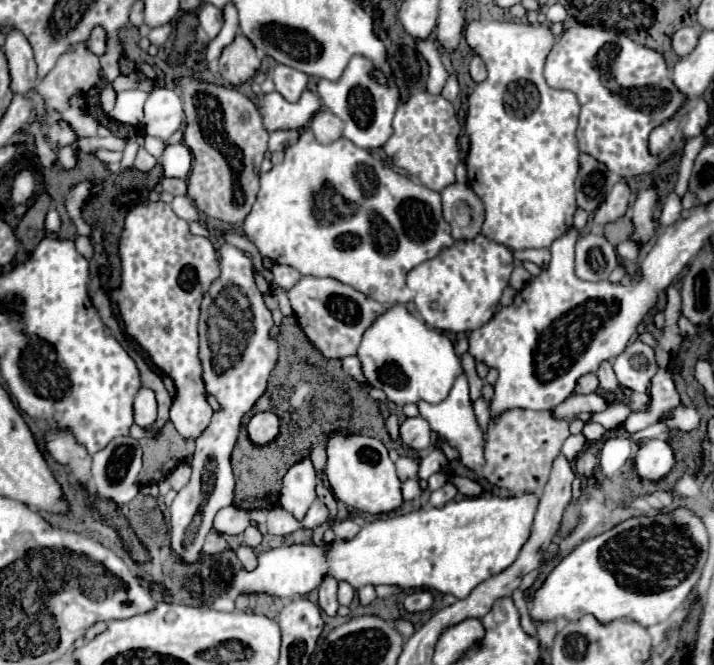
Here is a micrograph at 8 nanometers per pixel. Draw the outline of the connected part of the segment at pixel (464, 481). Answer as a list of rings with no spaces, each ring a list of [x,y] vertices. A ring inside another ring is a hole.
[[[449,477],[449,481],[457,487],[457,491],[465,497],[475,497],[475,495],[481,495],[481,487],[479,483],[475,481],[469,481],[467,477]]]

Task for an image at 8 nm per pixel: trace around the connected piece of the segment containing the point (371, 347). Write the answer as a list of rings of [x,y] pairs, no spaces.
[[[393,305],[387,313],[375,319],[365,331],[357,355],[369,385],[385,391],[387,399],[399,407],[419,401],[443,401],[455,379],[465,373],[461,357],[455,353],[449,337],[441,331],[429,329],[421,319],[409,315],[403,305]]]

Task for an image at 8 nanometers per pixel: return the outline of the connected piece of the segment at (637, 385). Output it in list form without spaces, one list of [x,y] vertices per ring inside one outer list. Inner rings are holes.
[[[631,341],[625,351],[613,361],[613,371],[621,385],[633,391],[647,391],[651,377],[657,371],[655,353],[649,345],[641,341]]]

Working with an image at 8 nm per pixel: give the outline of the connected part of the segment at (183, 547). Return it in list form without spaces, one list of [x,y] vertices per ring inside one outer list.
[[[227,243],[221,245],[219,255],[221,255],[221,275],[211,285],[209,295],[215,301],[215,297],[225,287],[237,285],[249,299],[249,311],[253,315],[253,319],[251,319],[253,329],[247,337],[247,347],[243,349],[241,359],[237,363],[233,363],[233,367],[229,367],[229,369],[217,371],[213,367],[213,353],[211,353],[209,341],[207,341],[207,319],[209,317],[205,315],[205,311],[203,311],[203,317],[199,321],[199,359],[201,359],[201,367],[203,367],[201,379],[205,379],[205,391],[217,399],[219,411],[213,413],[209,427],[195,439],[195,453],[189,459],[189,467],[193,469],[191,481],[177,493],[177,497],[169,509],[171,511],[171,551],[185,565],[193,565],[199,561],[203,539],[213,529],[215,513],[221,507],[229,507],[235,503],[235,499],[233,499],[235,477],[231,471],[231,451],[235,447],[243,415],[267,391],[267,381],[269,381],[269,375],[277,363],[277,351],[279,351],[277,337],[271,335],[271,327],[273,327],[271,311],[265,307],[263,295],[253,281],[251,259],[245,257],[241,249],[227,245]]]

